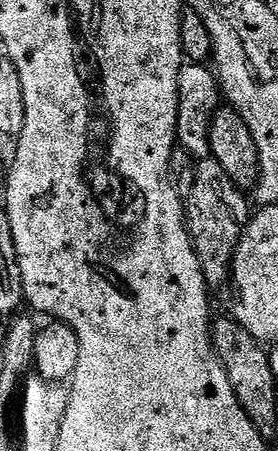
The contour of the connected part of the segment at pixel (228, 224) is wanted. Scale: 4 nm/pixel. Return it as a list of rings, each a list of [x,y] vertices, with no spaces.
[[[202,160],[194,166],[195,184],[184,198],[186,207],[186,226],[190,230],[190,239],[196,256],[202,265],[206,285],[217,288],[231,281],[236,252],[242,233],[252,217],[252,209],[246,203],[247,195],[213,160]]]

